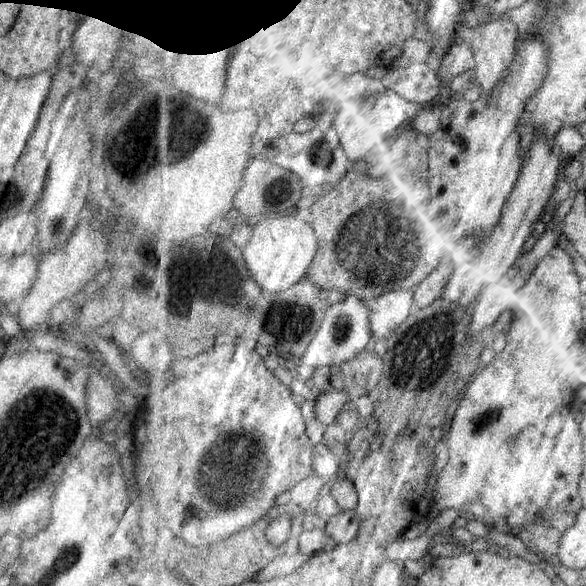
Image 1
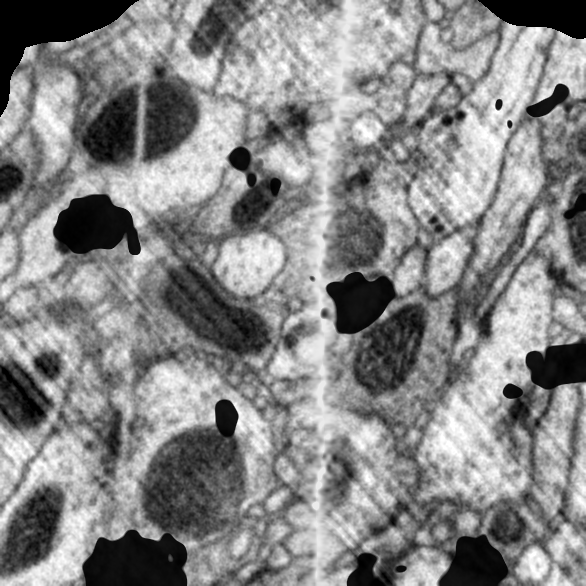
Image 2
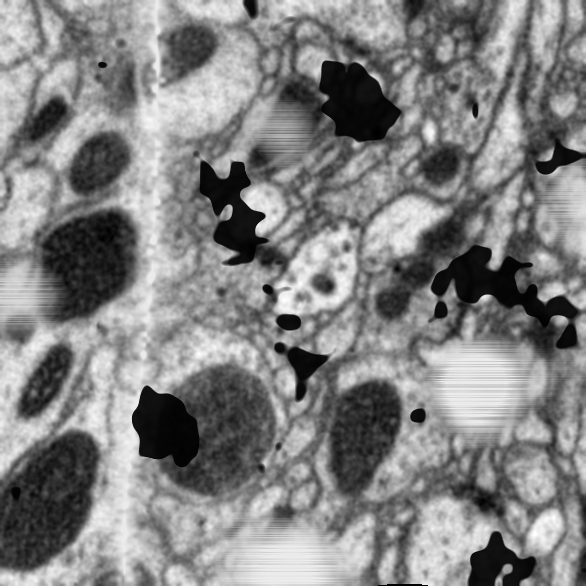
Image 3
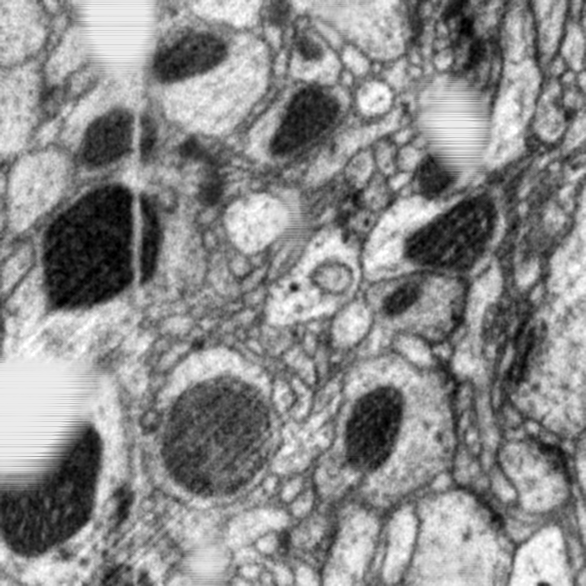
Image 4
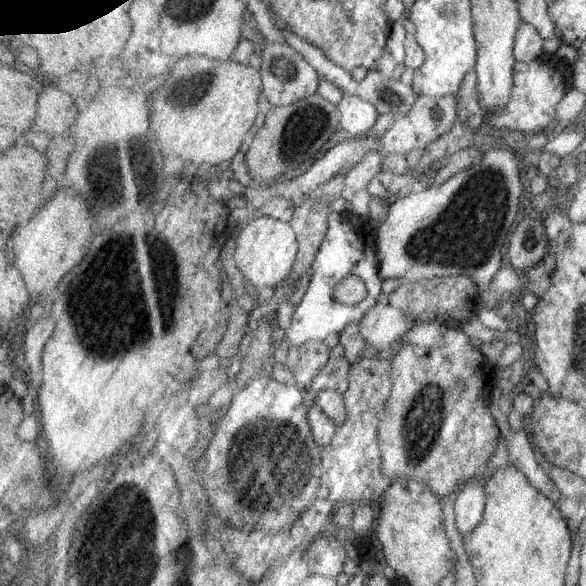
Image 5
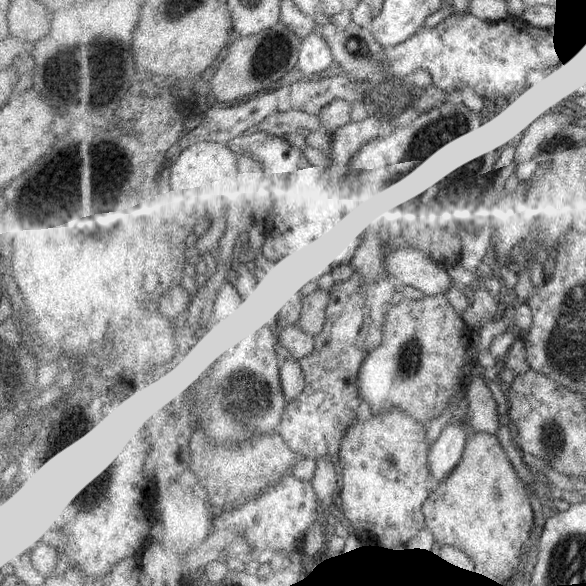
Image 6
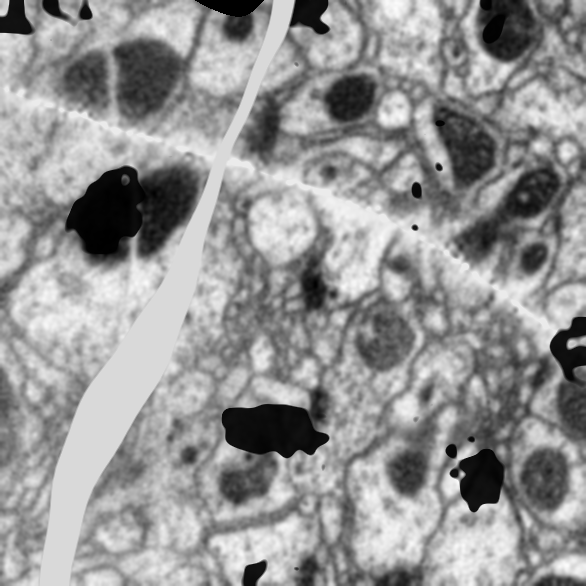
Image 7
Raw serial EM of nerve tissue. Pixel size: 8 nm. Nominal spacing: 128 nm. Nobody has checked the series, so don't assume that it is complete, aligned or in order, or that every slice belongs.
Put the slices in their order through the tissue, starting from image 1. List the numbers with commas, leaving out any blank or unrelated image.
1, 2, 3, 4, 5, 6, 7

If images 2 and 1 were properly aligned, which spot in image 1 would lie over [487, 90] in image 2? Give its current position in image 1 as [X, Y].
[508, 72]

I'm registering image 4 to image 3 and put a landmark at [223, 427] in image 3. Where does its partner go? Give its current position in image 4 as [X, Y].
[223, 436]

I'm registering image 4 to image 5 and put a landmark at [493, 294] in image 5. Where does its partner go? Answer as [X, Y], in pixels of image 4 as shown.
[474, 305]

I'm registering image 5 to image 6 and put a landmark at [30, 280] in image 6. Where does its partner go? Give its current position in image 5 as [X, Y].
[63, 384]

